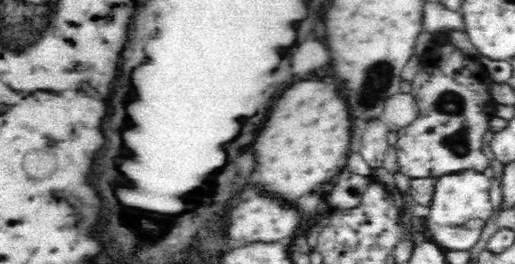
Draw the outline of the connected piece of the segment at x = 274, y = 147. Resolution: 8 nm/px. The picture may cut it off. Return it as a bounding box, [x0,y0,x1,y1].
[252,78,350,204]

